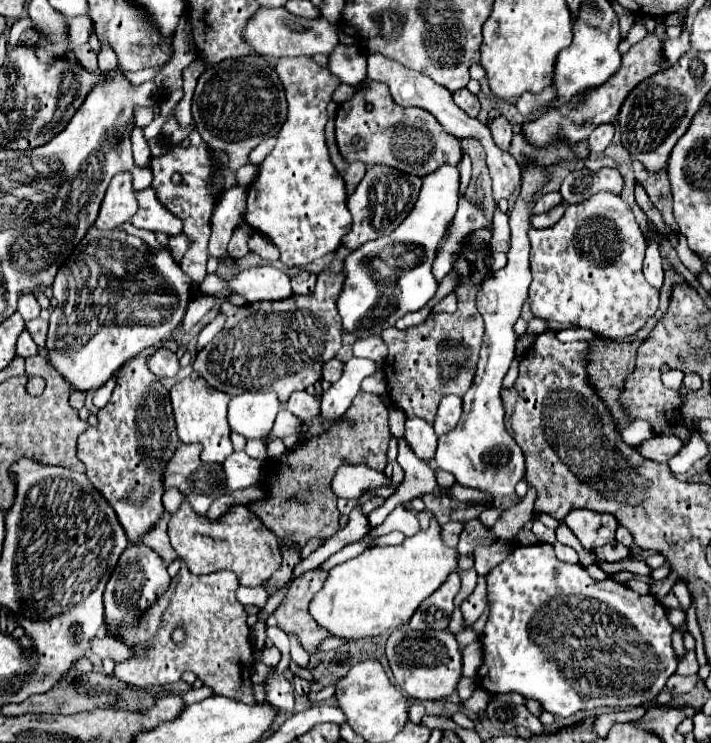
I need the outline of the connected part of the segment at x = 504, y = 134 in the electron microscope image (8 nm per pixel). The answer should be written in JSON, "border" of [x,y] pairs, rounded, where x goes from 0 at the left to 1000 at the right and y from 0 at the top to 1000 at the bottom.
{"border":[[[702,156],[702,159],[696,159],[696,162],[688,167],[688,172],[691,172],[691,180],[693,180],[696,194],[699,194],[705,202],[716,202],[719,186],[722,186],[719,167],[716,167],[707,156]]]}

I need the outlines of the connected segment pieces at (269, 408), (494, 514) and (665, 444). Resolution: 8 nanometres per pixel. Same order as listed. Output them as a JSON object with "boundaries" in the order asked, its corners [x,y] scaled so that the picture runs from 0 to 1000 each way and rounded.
{"boundaries":[[[[345,528],[322,541],[322,573],[345,590],[373,590],[395,549],[387,528]]],[[[691,681],[688,686],[682,686],[682,689],[674,694],[674,700],[677,700],[679,705],[685,705],[685,708],[693,708],[693,705],[702,700],[705,692],[707,692],[707,684],[702,684],[702,681]]],[[[921,587],[913,592],[904,592],[896,600],[896,608],[918,622],[938,622],[944,614],[949,614],[958,603],[958,592],[952,587]]]]}

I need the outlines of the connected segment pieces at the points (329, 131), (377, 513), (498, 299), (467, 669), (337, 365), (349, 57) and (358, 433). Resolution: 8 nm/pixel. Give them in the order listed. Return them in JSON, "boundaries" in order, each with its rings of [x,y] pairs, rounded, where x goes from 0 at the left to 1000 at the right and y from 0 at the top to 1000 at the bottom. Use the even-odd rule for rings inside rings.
{"boundaries":[[[[463,162],[463,167],[457,170],[457,188],[460,188],[460,199],[463,199],[466,218],[468,218],[468,223],[474,226],[474,231],[480,234],[480,240],[485,242],[488,264],[494,264],[494,261],[496,261],[496,253],[502,253],[502,248],[508,245],[508,237],[513,237],[516,223],[513,223],[513,221],[505,221],[505,218],[488,221],[488,218],[480,213],[480,207],[477,207],[477,202],[474,202],[474,194],[471,194],[468,162]]],[[[567,590],[561,592],[561,614],[558,614],[558,622],[567,630],[570,643],[561,651],[558,662],[550,665],[533,684],[527,684],[519,692],[519,708],[525,708],[525,711],[533,708],[533,705],[539,705],[541,697],[556,686],[556,681],[572,678],[581,670],[589,670],[595,665],[620,665],[623,662],[615,654],[615,649],[612,649],[612,638],[609,638],[606,627],[601,622],[589,619]]],[[[736,213],[733,234],[736,234],[733,237],[736,240],[733,242],[733,256],[730,256],[730,264],[727,264],[727,269],[724,269],[724,275],[719,280],[719,288],[716,288],[719,331],[716,331],[716,339],[713,339],[713,358],[707,363],[693,366],[691,371],[685,371],[685,377],[679,380],[677,393],[671,396],[671,415],[674,415],[674,423],[682,431],[682,452],[679,452],[679,463],[677,463],[677,479],[674,479],[674,487],[671,487],[668,511],[665,511],[662,522],[651,533],[651,557],[648,557],[648,565],[643,568],[643,573],[634,581],[629,581],[626,587],[617,587],[617,600],[615,600],[615,608],[612,608],[612,624],[620,633],[634,635],[648,654],[674,657],[674,659],[682,659],[682,662],[688,662],[693,668],[719,668],[724,662],[727,649],[738,641],[738,616],[736,616],[736,608],[727,600],[727,595],[716,587],[716,581],[710,579],[710,549],[705,544],[705,511],[713,503],[716,490],[724,482],[724,458],[727,458],[727,450],[722,447],[722,436],[727,433],[727,428],[733,423],[733,412],[741,404],[741,390],[744,390],[744,382],[747,382],[744,320],[741,320],[741,312],[747,307],[747,291],[750,291],[747,272],[750,272],[752,261],[761,258],[772,248],[772,242],[775,242],[775,234],[772,234],[769,223],[752,218],[752,213]]],[[[668,861],[660,869],[651,872],[651,907],[668,913],[674,896],[679,888],[679,875],[677,875],[677,864]]],[[[466,482],[463,487],[457,487],[454,490],[454,511],[471,514],[480,506],[480,495],[482,495],[482,490],[477,485],[471,485],[471,482]]],[[[477,57],[474,65],[463,73],[463,97],[474,102],[480,113],[505,113],[516,105],[516,75],[499,59]]],[[[505,528],[480,568],[468,571],[454,584],[426,590],[387,619],[387,635],[376,635],[376,643],[370,646],[373,670],[350,676],[350,686],[359,689],[376,713],[412,732],[412,738],[426,738],[437,724],[460,727],[474,719],[474,668],[468,668],[463,646],[468,646],[468,635],[474,635],[474,630],[482,624],[511,624],[525,633],[541,633],[544,595],[550,584],[544,557],[547,555],[536,544],[533,533]],[[491,565],[496,565],[496,576],[491,573]]]]}

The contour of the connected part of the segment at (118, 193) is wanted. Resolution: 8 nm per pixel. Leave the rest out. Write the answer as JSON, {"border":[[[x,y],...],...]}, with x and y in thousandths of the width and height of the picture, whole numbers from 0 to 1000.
{"border":[[[170,231],[156,242],[150,253],[134,304],[139,310],[159,310],[167,301],[184,296],[190,285],[193,285],[193,266],[184,250],[184,234]]]}

